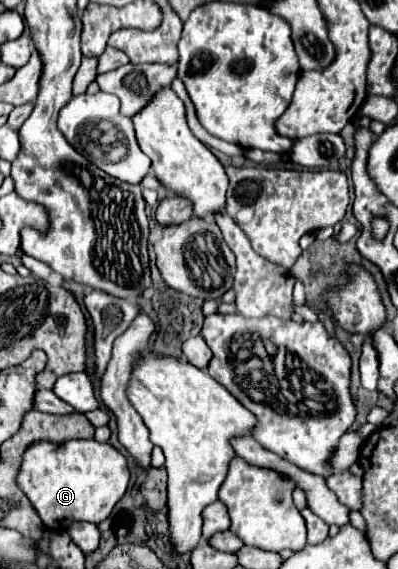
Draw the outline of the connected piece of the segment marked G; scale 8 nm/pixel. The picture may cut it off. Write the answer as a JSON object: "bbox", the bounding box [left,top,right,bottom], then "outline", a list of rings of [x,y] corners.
{"bbox":[17,439,129,531],"outline":[[[75,439],[53,445],[41,441],[25,451],[17,483],[37,509],[43,525],[51,531],[63,531],[75,521],[89,521],[95,525],[105,521],[127,491],[129,467],[123,453],[109,443]]]}

